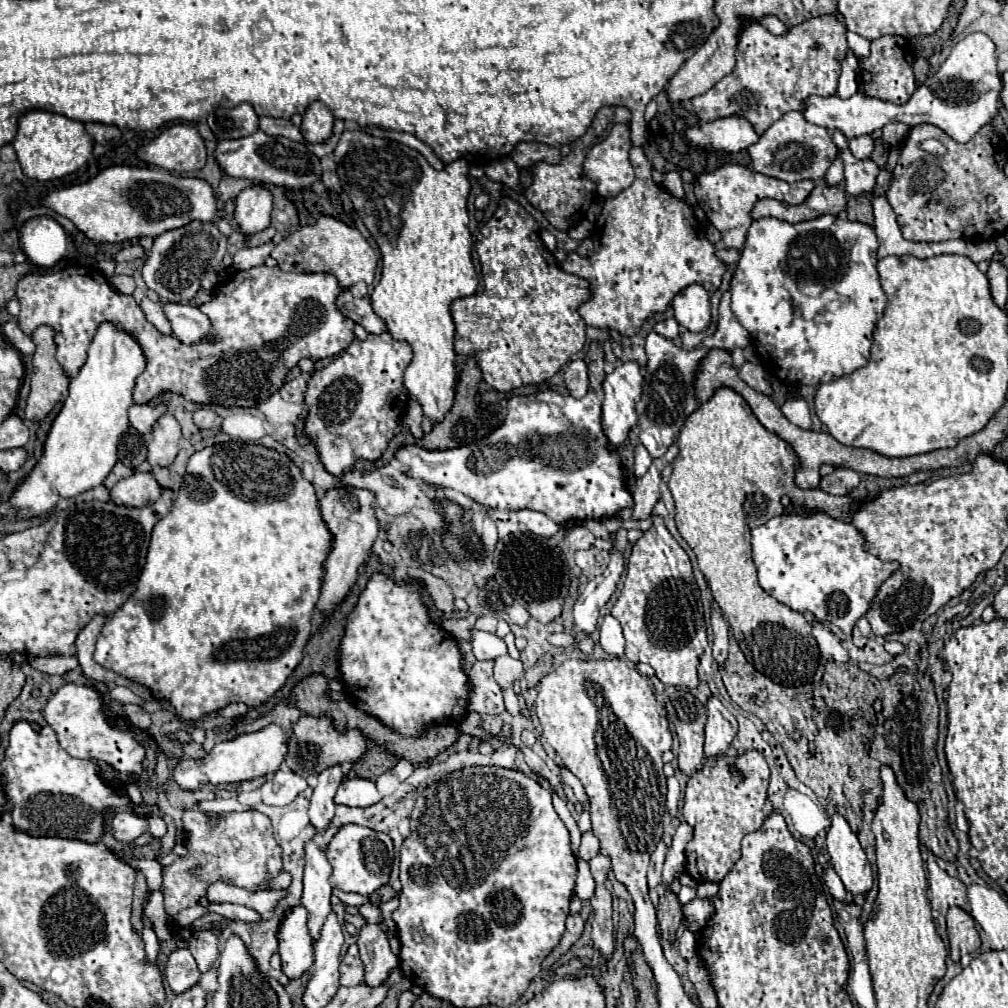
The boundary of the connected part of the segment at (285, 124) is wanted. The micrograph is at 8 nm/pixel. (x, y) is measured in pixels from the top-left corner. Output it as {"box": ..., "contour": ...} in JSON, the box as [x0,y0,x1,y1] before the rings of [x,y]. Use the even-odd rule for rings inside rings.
{"box":[259,116,305,142],"contour":[[[263,116],[261,118],[261,126],[259,126],[265,134],[269,136],[285,136],[289,140],[295,142],[305,142],[299,128],[291,124],[291,120],[283,120],[283,118],[271,118],[271,116]]]}

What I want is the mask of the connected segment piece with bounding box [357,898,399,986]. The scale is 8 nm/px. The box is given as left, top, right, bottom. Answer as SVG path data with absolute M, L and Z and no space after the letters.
M391 898L383 902L379 906L383 920L379 924L365 922L357 938L361 960L365 964L365 982L371 982L371 986L379 986L379 982L385 982L389 970L393 970L399 964L399 958L391 952L389 938L387 938L387 932L395 930L391 912L397 906L399 906L399 898Z

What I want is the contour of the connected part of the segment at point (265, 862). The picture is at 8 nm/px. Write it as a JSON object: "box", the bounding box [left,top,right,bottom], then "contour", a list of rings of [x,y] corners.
{"box":[163,806,281,918],"contour":[[[197,806],[183,814],[183,828],[187,832],[187,852],[189,856],[179,856],[173,864],[163,866],[163,898],[165,898],[165,912],[173,918],[181,910],[195,906],[201,898],[207,896],[207,886],[213,882],[227,882],[249,892],[267,890],[269,880],[273,880],[281,870],[281,846],[273,838],[271,820],[261,812],[227,812],[219,814],[219,818],[209,818]]]}

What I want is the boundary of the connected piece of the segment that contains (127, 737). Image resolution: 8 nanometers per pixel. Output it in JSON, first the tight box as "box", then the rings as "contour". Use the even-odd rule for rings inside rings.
{"box":[43,684,145,774],"contour":[[[63,684],[57,694],[47,702],[43,708],[45,722],[55,730],[59,746],[75,758],[85,760],[101,760],[111,764],[115,770],[125,774],[141,774],[143,772],[143,758],[145,750],[143,746],[133,738],[131,732],[113,730],[107,722],[107,718],[101,712],[101,700],[99,694],[89,686],[77,686],[77,684]]]}

